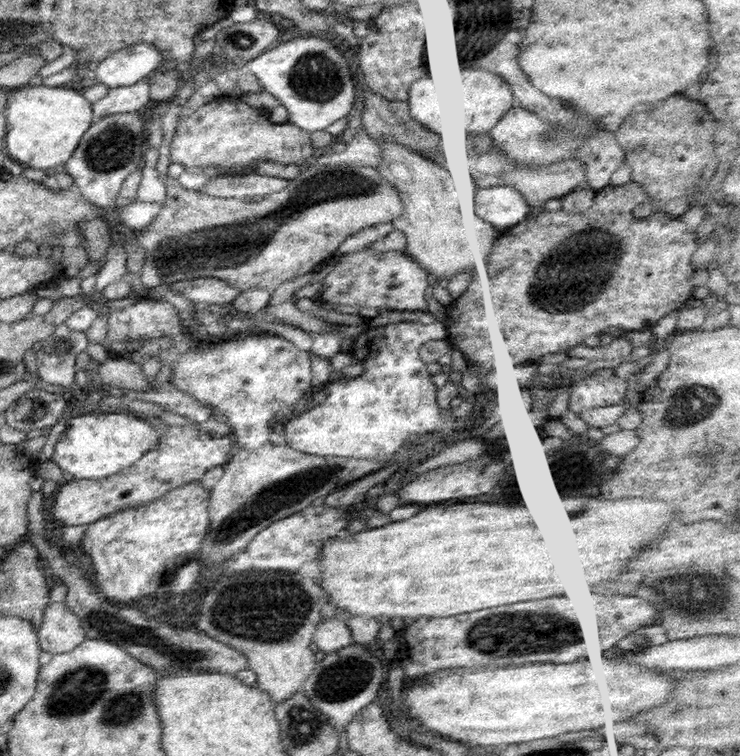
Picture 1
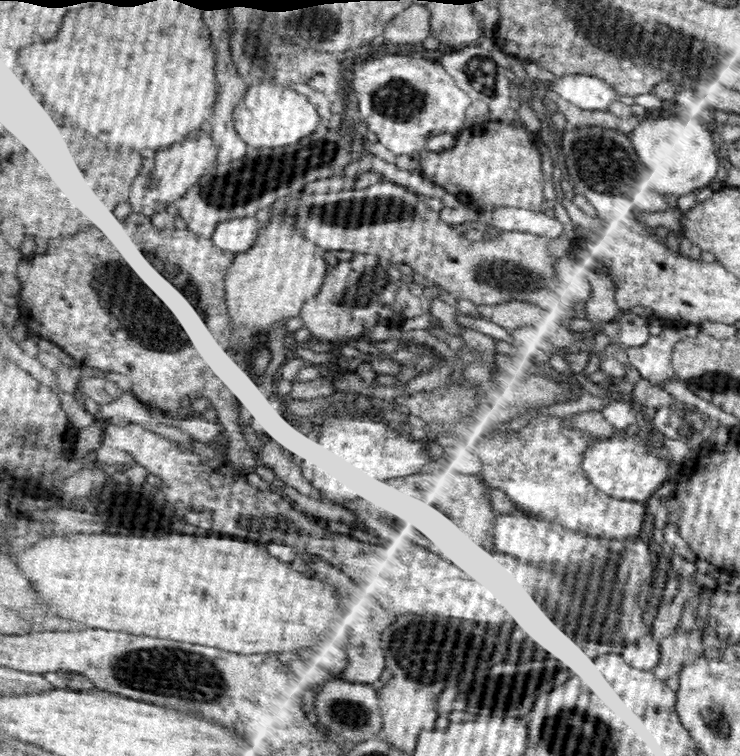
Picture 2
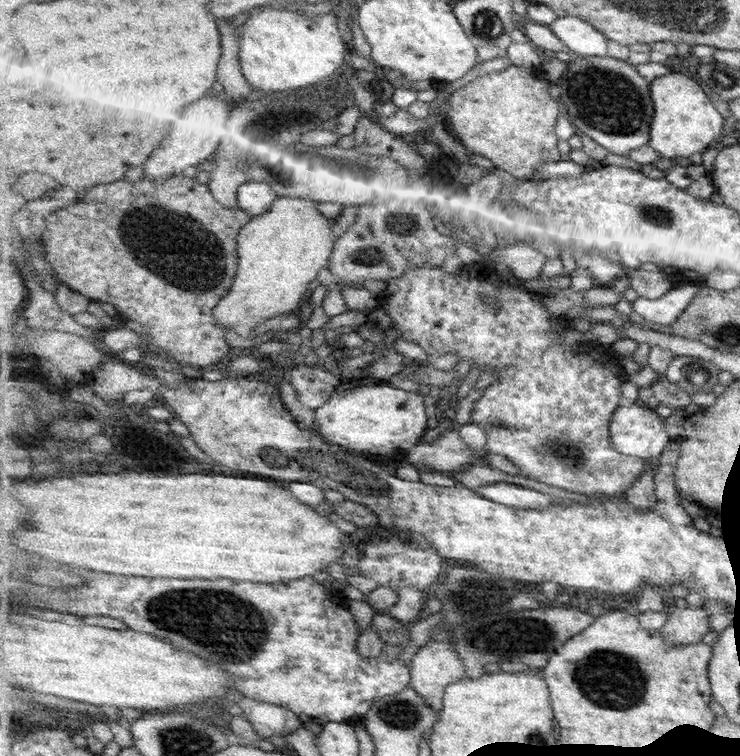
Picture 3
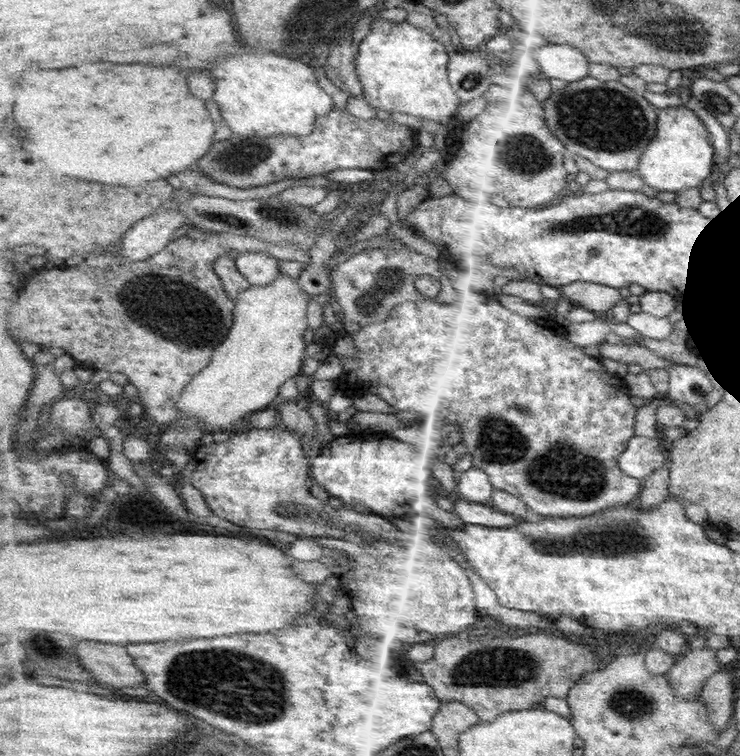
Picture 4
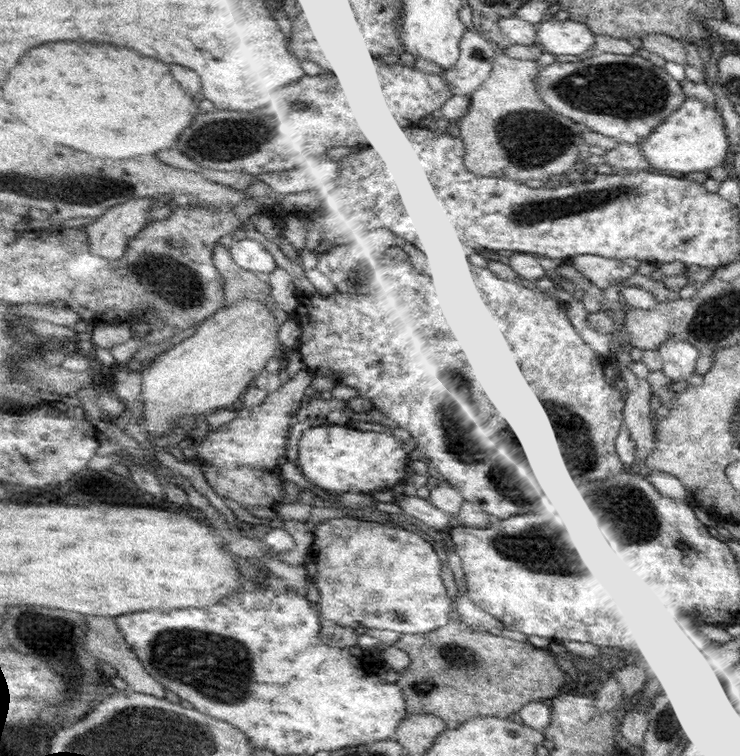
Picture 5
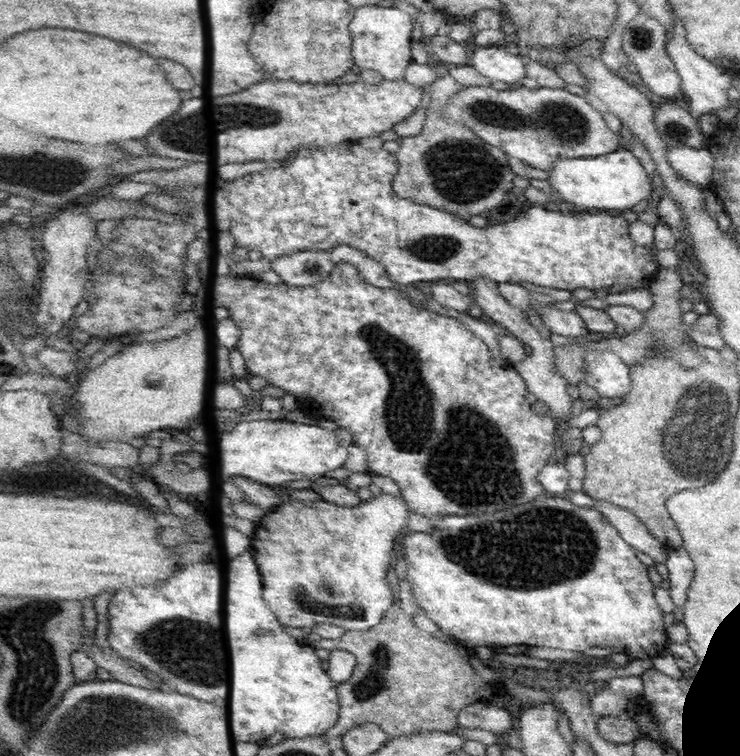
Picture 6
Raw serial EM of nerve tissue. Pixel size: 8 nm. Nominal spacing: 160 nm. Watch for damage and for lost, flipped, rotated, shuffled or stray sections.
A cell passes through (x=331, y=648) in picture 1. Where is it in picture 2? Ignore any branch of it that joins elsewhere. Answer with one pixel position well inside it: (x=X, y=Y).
(x=369, y=620)

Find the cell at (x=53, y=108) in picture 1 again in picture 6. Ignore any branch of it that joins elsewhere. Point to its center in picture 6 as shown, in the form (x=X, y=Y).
(x=618, y=181)

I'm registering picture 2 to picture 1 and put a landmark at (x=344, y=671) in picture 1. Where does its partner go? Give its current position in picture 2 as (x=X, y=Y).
(x=348, y=707)

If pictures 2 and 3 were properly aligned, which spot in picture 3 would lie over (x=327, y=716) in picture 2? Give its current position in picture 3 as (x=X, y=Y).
(x=365, y=655)

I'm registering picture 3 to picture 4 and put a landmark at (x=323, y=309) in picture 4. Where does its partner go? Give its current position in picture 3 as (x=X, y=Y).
(x=328, y=255)

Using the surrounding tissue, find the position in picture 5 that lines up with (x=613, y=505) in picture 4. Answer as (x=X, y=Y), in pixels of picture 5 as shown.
(x=603, y=488)

